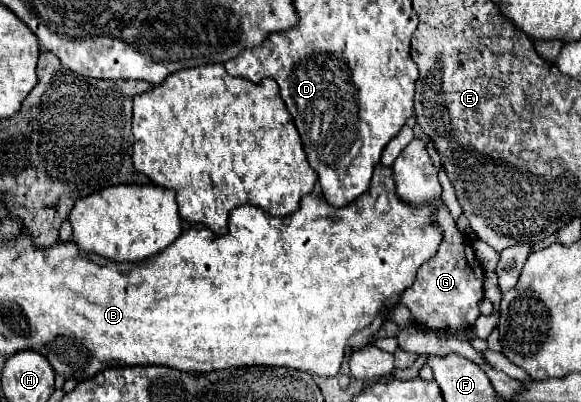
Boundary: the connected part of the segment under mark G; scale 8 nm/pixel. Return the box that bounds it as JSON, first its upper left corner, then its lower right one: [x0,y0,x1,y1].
[401,206,485,330]

